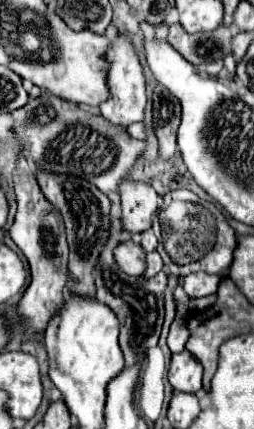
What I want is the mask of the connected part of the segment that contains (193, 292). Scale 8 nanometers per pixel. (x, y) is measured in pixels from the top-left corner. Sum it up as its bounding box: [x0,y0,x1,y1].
[182,273,220,297]

